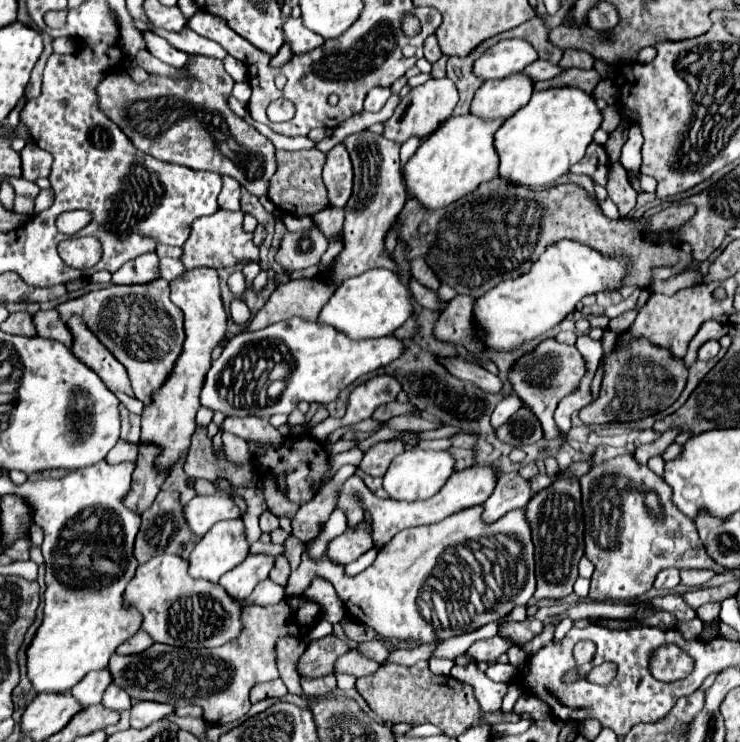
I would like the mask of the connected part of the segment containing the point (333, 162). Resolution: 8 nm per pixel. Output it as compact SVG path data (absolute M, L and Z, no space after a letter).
M337 144L327 152L327 162L323 168L323 180L329 190L331 206L343 208L351 196L353 188L353 168L349 154L343 144Z

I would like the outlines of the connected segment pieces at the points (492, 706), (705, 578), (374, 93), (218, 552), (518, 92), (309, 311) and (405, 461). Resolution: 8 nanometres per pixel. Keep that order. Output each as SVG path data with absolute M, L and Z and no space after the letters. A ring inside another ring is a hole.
M469 664L465 668L453 666L451 676L461 682L467 682L475 688L475 696L477 696L483 712L497 712L501 708L501 700L507 694L507 684L503 684L503 682L497 684L497 682L489 680L487 674L477 670L477 664Z
M681 570L681 584L689 588L697 588L707 584L715 574L711 570Z
M371 88L365 96L365 110L367 112L379 112L383 108L383 104L389 100L391 90L389 88Z
M243 520L217 522L195 546L189 556L189 574L219 582L219 578L241 564L249 554Z
M523 72L503 80L485 80L477 90L471 112L481 118L509 118L523 108L533 94L533 80Z
M319 264L319 272L311 278L301 278L301 280L291 280L283 286L279 286L271 298L267 300L267 304L255 314L255 318L247 324L247 330L261 330L261 328L267 328L269 324L275 324L275 322L281 322L281 320L289 320L289 316L305 316L307 320L315 320L321 312L321 308L327 304L327 300L333 296L333 292L337 290L339 284L331 282L327 276L329 276L329 268L331 266L321 266Z
M421 448L405 450L403 454L393 458L383 478L383 486L387 494L395 500L407 500L407 502L427 500L441 490L441 486L453 474L453 468L455 468L455 458L449 452L441 452L441 450L435 452L435 450L421 450Z

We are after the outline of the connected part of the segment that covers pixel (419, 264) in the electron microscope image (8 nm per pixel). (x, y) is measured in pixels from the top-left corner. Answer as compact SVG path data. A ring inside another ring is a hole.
M413 258L413 260L411 260L411 274L413 274L413 278L415 278L417 282L421 282L421 284L427 286L427 288L437 290L439 284L441 284L439 278L435 276L435 272L427 266L425 258Z

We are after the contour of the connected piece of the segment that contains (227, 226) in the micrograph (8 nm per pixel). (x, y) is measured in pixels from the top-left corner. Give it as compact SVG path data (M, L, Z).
M219 210L213 216L195 220L193 228L191 228L191 236L185 242L183 250L185 252L180 259L188 270L196 268L196 266L209 266L209 268L235 266L237 262L243 262L243 260L259 262L259 248L253 244L253 232L243 230L243 212Z

